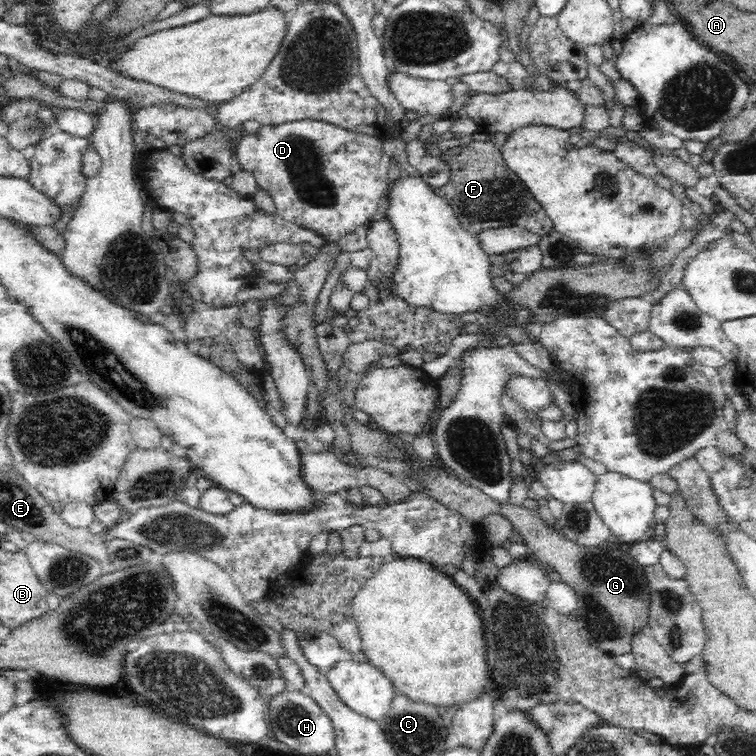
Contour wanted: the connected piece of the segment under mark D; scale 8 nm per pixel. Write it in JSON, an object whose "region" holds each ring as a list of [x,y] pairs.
{"region":[[[297,120],[276,126],[262,125],[255,134],[238,130],[240,140],[236,146],[236,168],[255,176],[258,186],[270,193],[276,207],[275,214],[288,222],[299,224],[318,233],[328,241],[338,242],[353,233],[378,210],[378,202],[389,186],[390,157],[382,147],[383,140],[370,134],[350,132],[338,124],[322,120]]]}

